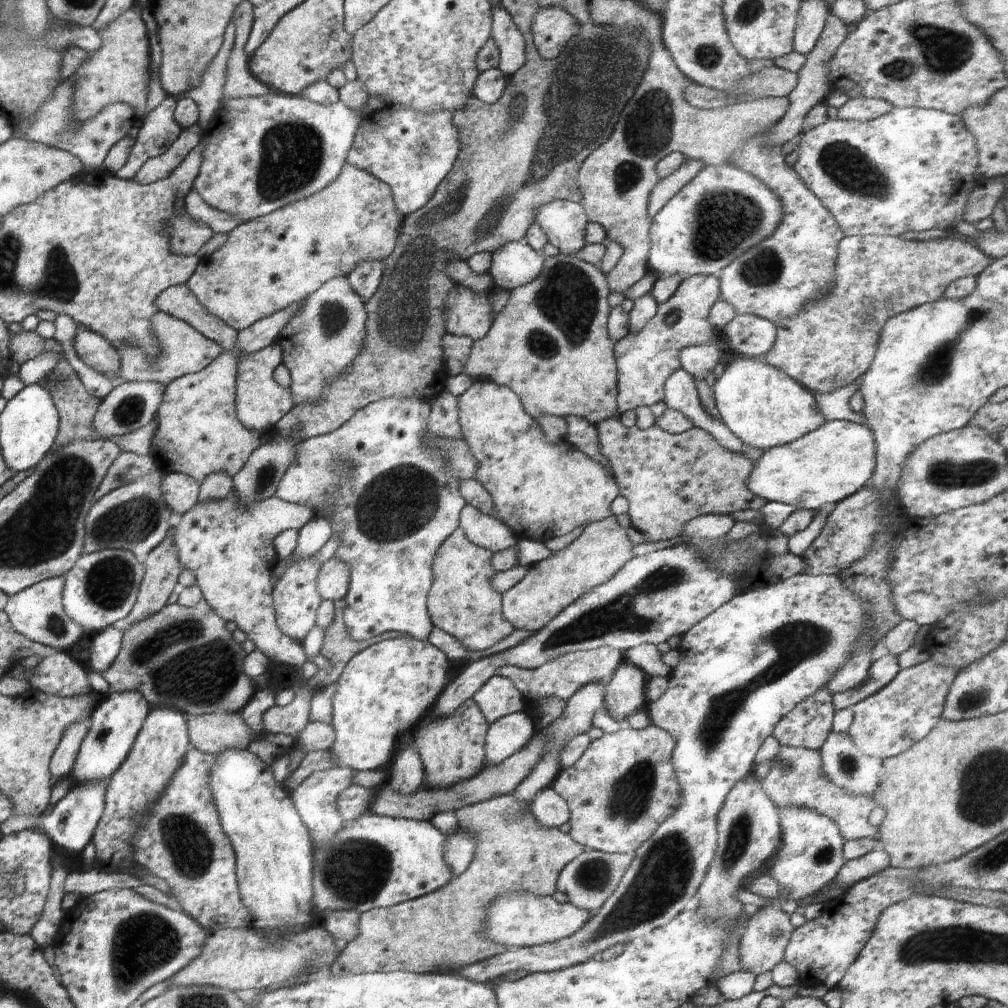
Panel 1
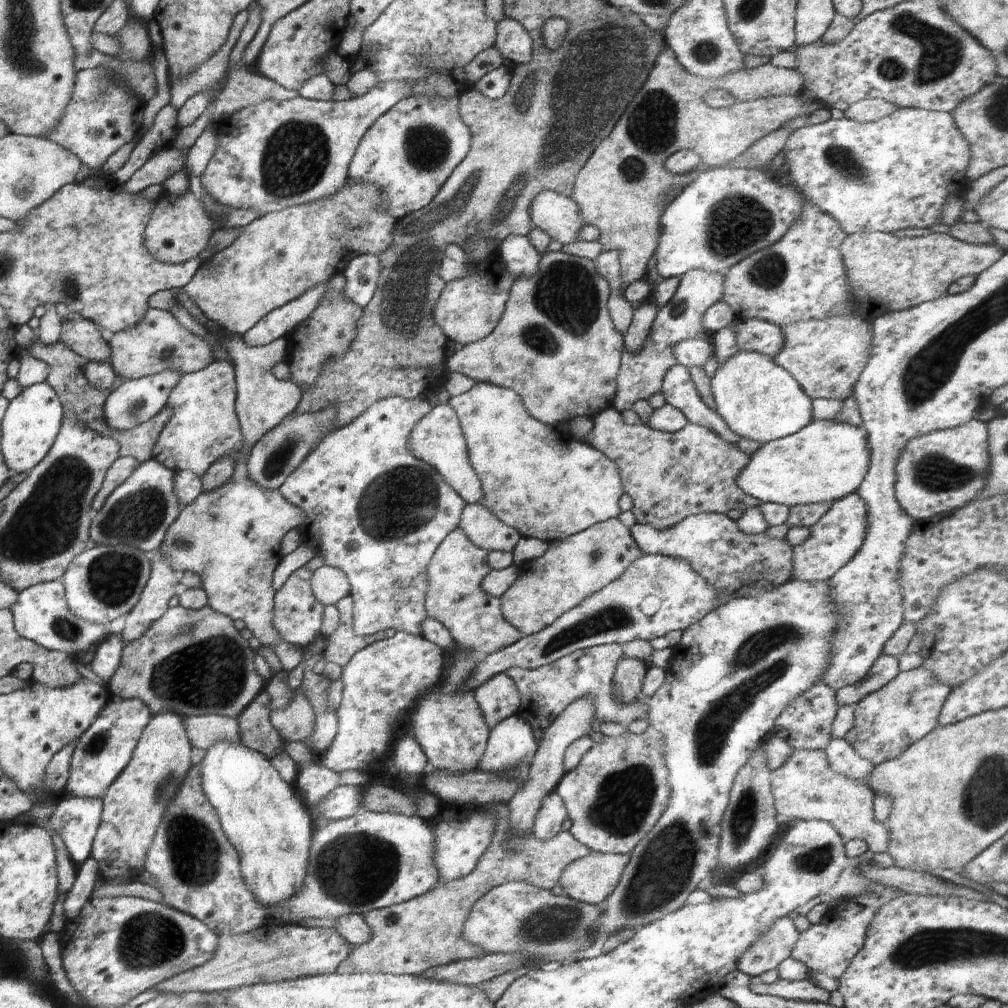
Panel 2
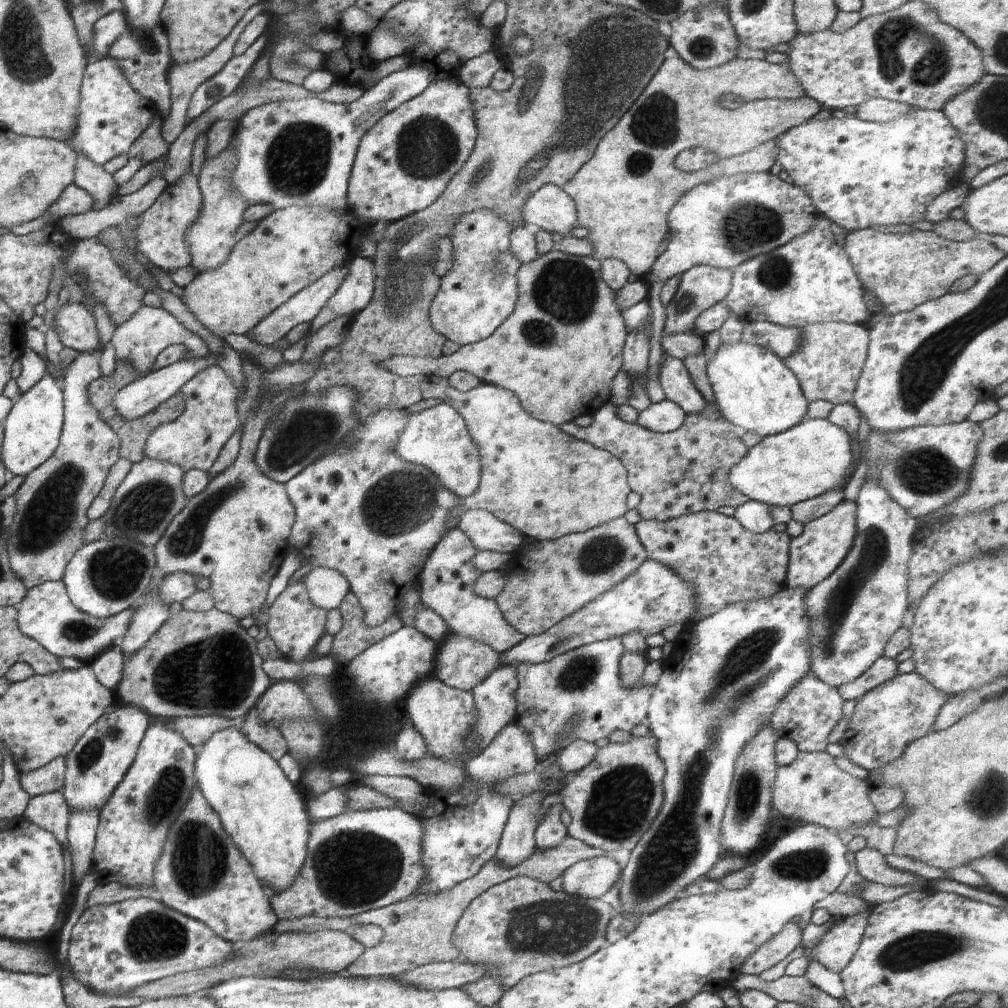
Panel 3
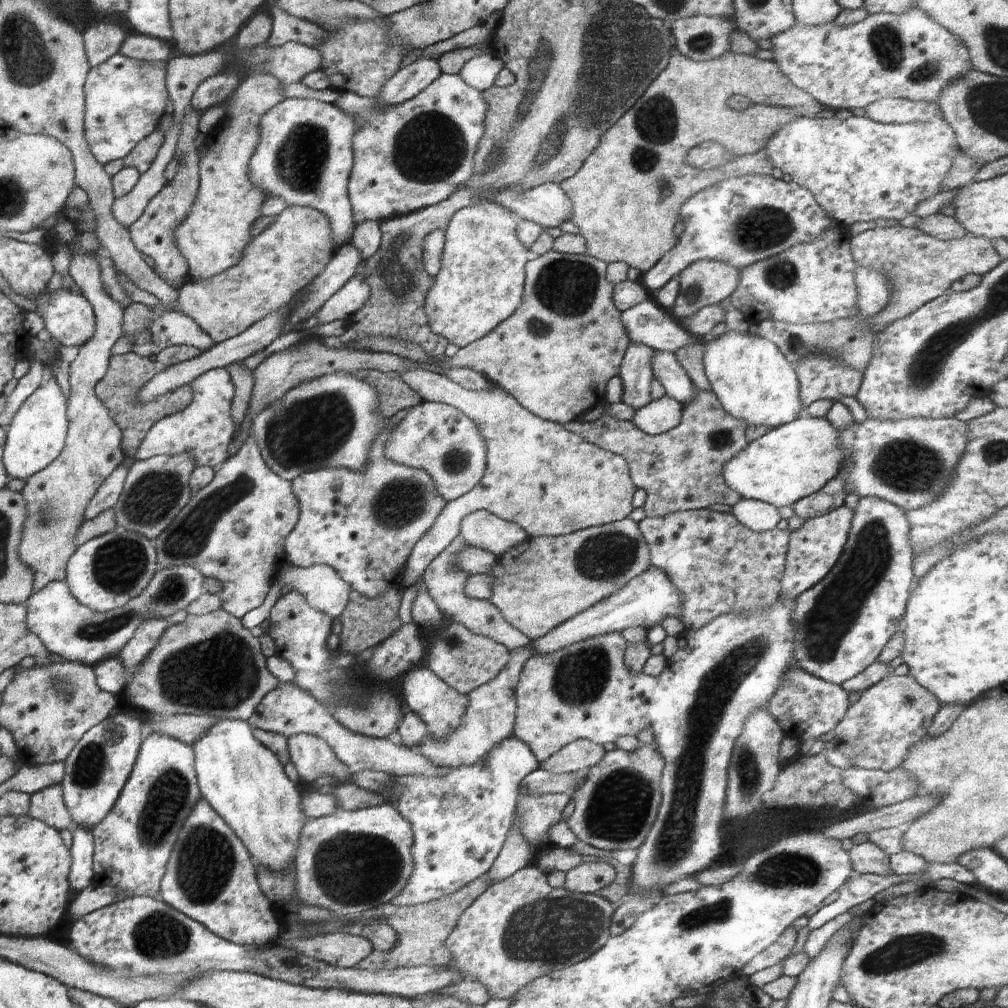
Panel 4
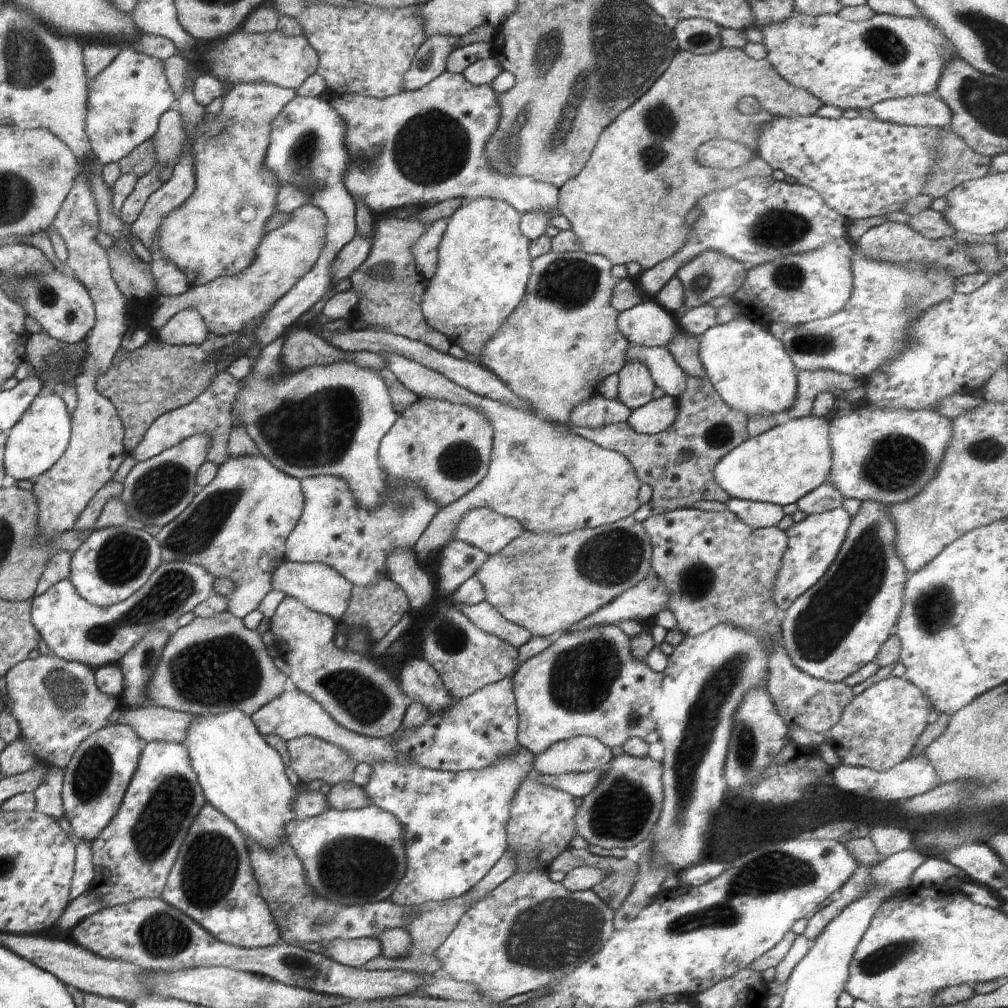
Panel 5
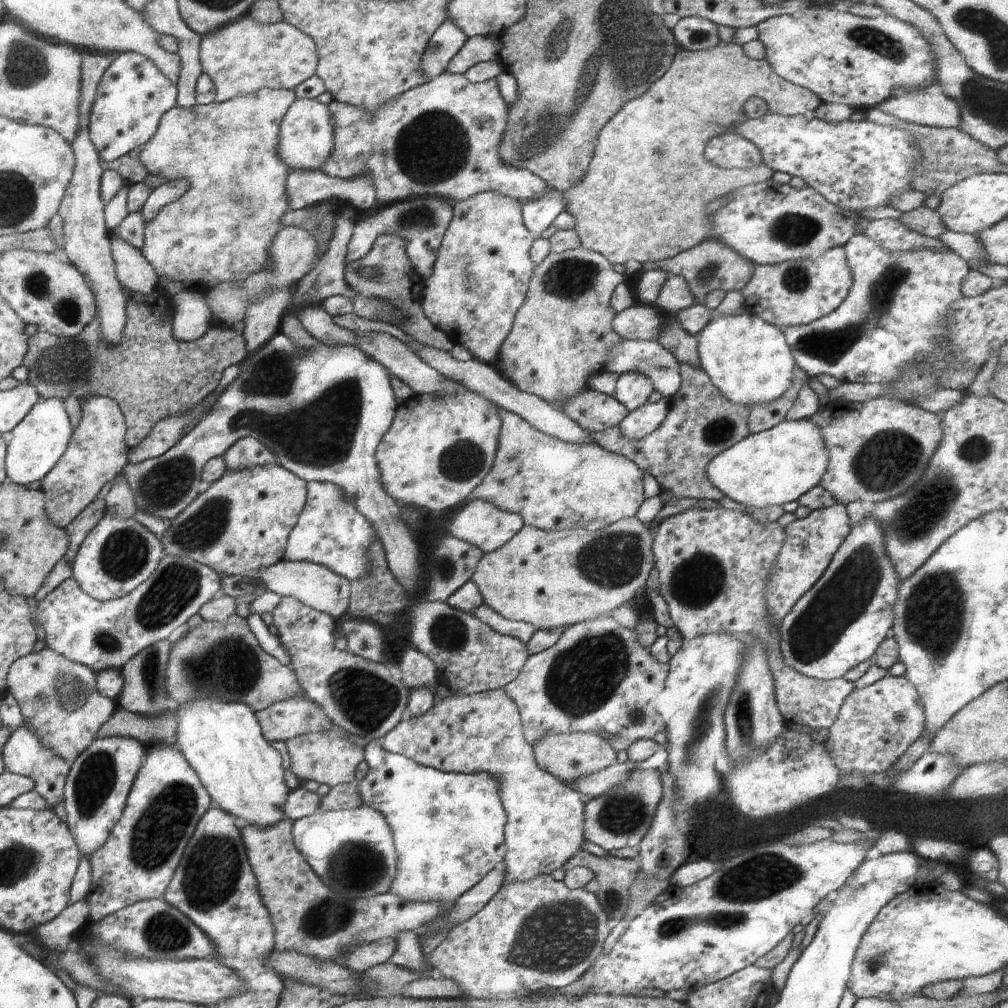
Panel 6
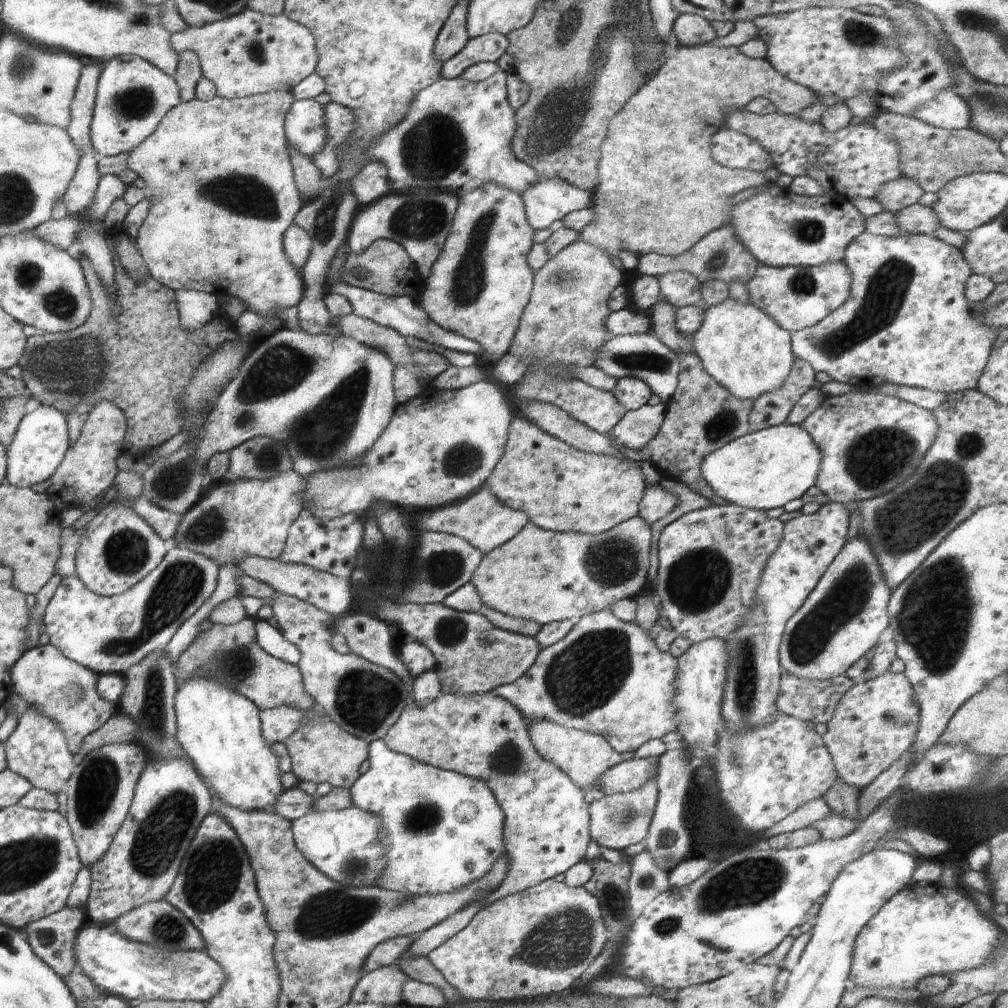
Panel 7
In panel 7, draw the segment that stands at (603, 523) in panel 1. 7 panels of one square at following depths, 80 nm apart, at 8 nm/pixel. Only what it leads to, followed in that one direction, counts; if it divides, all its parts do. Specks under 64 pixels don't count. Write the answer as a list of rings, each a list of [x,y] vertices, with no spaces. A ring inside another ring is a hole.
[[[633,517],[604,534],[553,532],[526,524],[499,548],[489,551],[471,584],[484,607],[512,618],[534,620],[540,626],[610,609],[616,600],[634,599],[646,587],[651,526]]]

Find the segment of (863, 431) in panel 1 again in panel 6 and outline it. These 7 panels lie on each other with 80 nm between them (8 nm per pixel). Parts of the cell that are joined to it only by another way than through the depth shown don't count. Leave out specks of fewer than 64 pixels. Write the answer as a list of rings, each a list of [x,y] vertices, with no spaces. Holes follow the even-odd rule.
[[[806,420],[783,421],[782,423],[761,431],[757,434],[749,434],[740,442],[736,442],[718,456],[714,456],[708,466],[706,474],[710,484],[730,500],[734,500],[744,508],[766,508],[766,506],[783,507],[787,502],[797,500],[808,490],[819,485],[826,468],[828,467],[828,450],[824,446],[824,440],[820,436],[820,428],[816,428],[812,422]]]

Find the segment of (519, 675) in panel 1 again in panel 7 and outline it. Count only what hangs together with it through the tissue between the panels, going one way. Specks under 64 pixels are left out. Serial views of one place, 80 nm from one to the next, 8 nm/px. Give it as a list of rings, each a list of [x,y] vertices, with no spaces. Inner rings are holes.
[[[607,609],[592,612],[592,614],[582,617],[578,624],[566,634],[565,638],[547,648],[540,649],[536,662],[526,670],[526,674],[522,674],[515,682],[494,688],[492,694],[510,702],[523,715],[524,719],[540,720],[542,718],[542,720],[556,722],[556,724],[560,724],[565,728],[598,734],[606,738],[607,742],[618,753],[635,752],[647,741],[661,739],[667,733],[677,730],[678,724],[676,724],[676,718],[674,718],[674,692],[676,692],[674,690],[674,682],[676,682],[676,672],[678,672],[678,658],[674,658],[670,652],[660,652],[656,648],[656,640],[648,632],[644,632],[634,622],[623,622],[620,618],[616,618],[610,609]]]

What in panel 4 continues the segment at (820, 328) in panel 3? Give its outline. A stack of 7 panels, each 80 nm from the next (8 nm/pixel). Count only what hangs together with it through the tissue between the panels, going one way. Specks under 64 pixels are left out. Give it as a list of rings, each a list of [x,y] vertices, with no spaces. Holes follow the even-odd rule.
[[[902,225],[861,232],[852,236],[849,247],[858,267],[874,269],[890,281],[888,304],[878,314],[868,318],[868,324],[878,328],[903,318],[923,304],[949,292],[951,284],[964,276],[983,277],[1003,260],[993,244],[984,237],[975,237],[967,232],[961,239],[943,241],[923,230]],[[808,355],[806,359],[792,365],[799,382],[799,393],[803,408],[818,399],[834,402],[842,396],[856,396],[860,388],[863,372],[849,367],[836,355]]]

